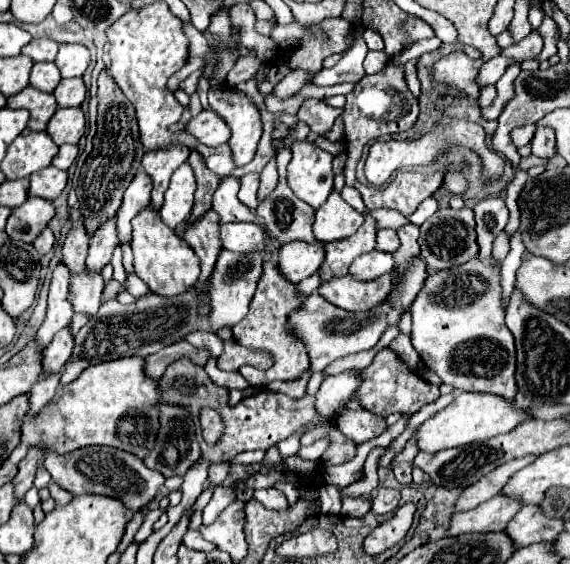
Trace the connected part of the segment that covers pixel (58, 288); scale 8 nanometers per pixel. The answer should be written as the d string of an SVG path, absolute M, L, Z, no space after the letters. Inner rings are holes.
M59 262L57 268L53 270L53 280L51 280L51 288L49 288L49 306L47 306L47 316L41 324L41 328L37 330L37 344L39 348L45 348L53 336L65 328L71 318L73 318L73 308L67 300L67 292L69 292L69 268Z

